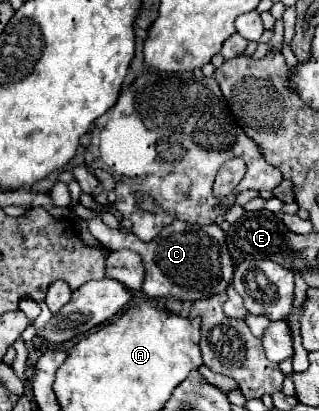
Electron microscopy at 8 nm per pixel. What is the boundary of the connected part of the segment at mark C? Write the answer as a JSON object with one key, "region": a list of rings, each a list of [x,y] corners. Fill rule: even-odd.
{"region":[[[93,218],[87,222],[89,232],[101,242],[101,246],[107,251],[115,251],[122,248],[133,250],[141,254],[145,264],[145,282],[143,292],[151,298],[177,298],[177,300],[203,300],[207,296],[221,294],[229,288],[235,264],[231,260],[225,232],[219,226],[197,226],[197,224],[183,224],[181,220],[175,220],[167,228],[161,230],[161,234],[151,242],[141,242],[131,232],[121,232],[105,226],[101,218]]]}

